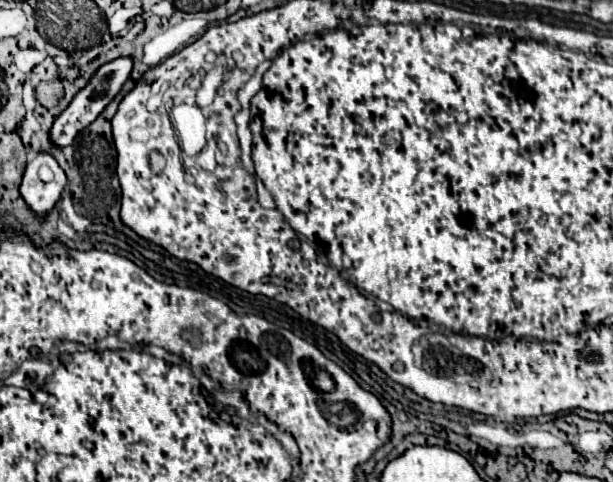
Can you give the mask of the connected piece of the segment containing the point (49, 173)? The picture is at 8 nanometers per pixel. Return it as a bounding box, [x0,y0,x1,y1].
[20,154,66,218]

